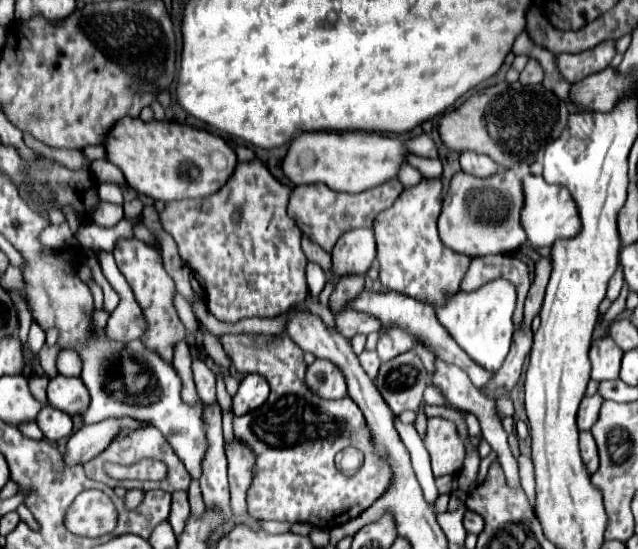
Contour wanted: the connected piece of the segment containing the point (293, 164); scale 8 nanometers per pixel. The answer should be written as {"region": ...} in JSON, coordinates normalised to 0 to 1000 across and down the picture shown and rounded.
{"region":[[[539,239],[539,242],[476,242],[467,246],[448,286],[442,290],[442,311],[461,337],[511,333],[520,348],[564,352],[602,326],[624,319],[627,297],[633,297],[636,268],[618,250],[580,239]]]}

